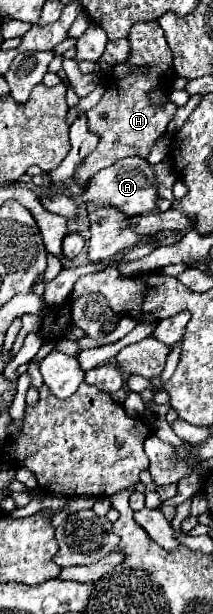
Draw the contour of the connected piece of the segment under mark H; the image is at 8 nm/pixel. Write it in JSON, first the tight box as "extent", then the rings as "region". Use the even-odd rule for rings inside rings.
{"extent":[74,20,178,188],"region":[[[156,20],[136,22],[130,28],[128,42],[130,42],[130,54],[124,64],[134,68],[134,72],[128,72],[122,78],[116,78],[114,72],[108,74],[104,80],[106,92],[104,92],[102,100],[92,110],[84,112],[88,130],[98,134],[100,140],[98,140],[98,146],[94,148],[94,152],[90,156],[86,156],[84,162],[76,168],[74,182],[78,188],[84,188],[96,172],[112,166],[114,162],[118,162],[124,156],[148,158],[152,146],[166,132],[166,126],[178,108],[174,102],[170,102],[170,98],[166,98],[160,106],[154,106],[154,102],[150,102],[152,90],[158,90],[158,88],[166,90],[172,86],[172,80],[168,80],[170,68],[172,68],[172,54],[170,54],[170,48],[166,44],[160,24]],[[140,68],[148,68],[148,70],[140,72]]]}

